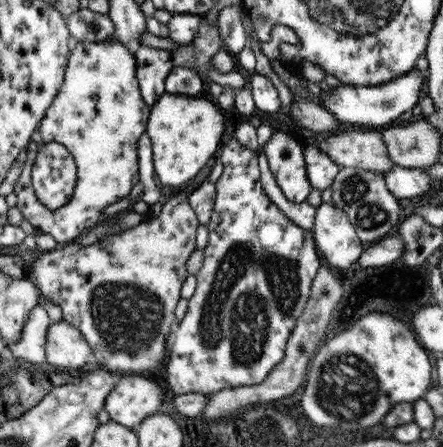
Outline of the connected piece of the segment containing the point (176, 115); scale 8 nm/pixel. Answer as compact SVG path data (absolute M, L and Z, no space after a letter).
M164 92L149 107L145 125L151 143L155 179L162 186L176 187L192 179L216 153L224 129L221 110L204 98Z

